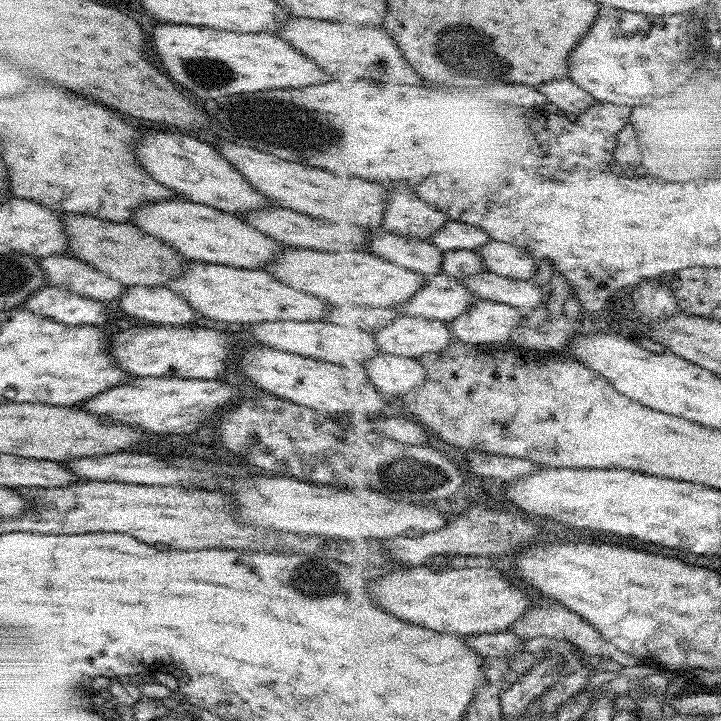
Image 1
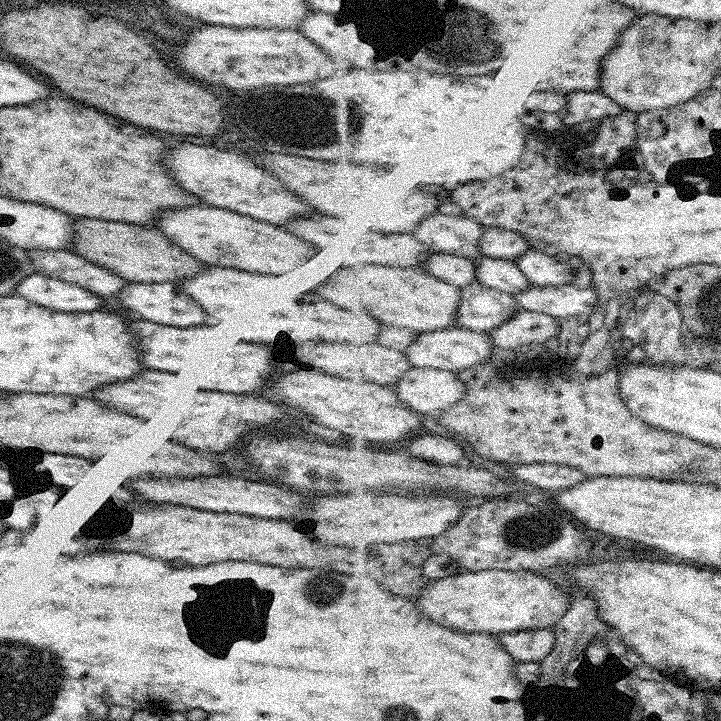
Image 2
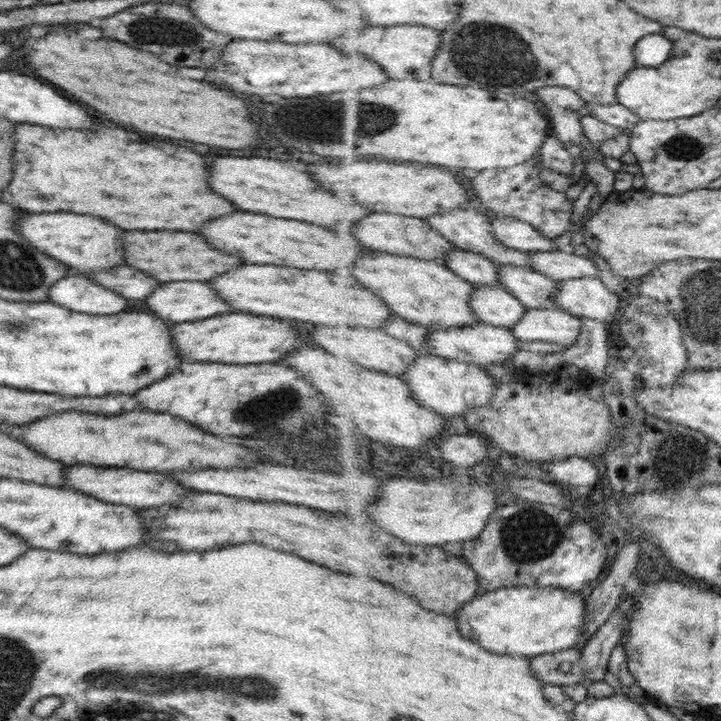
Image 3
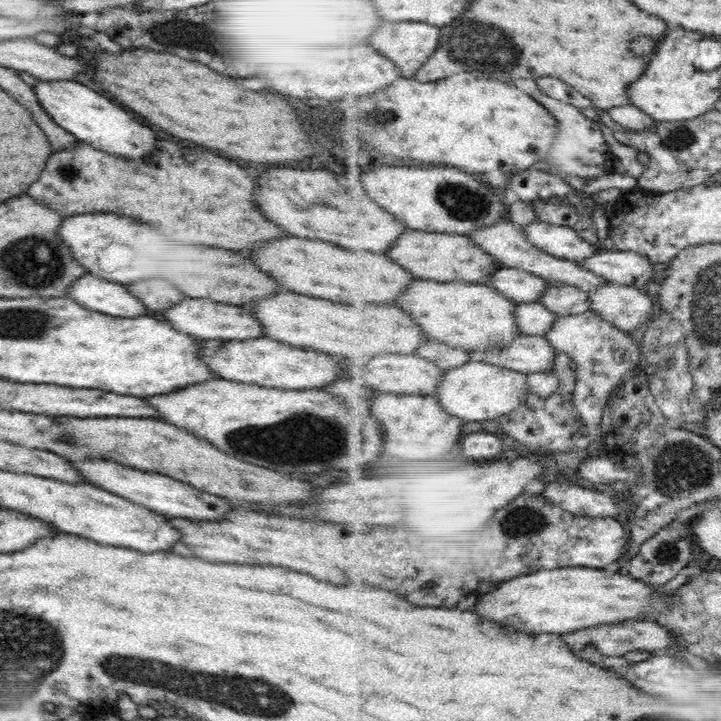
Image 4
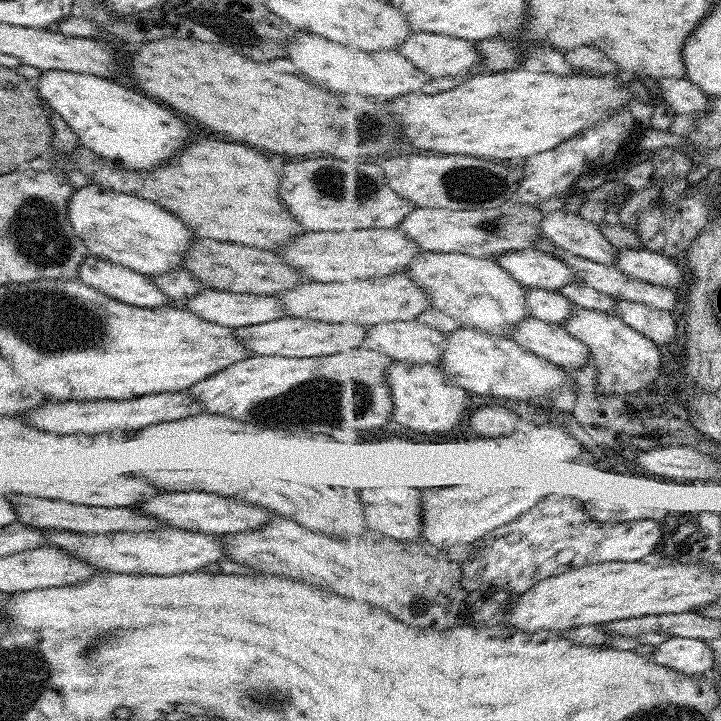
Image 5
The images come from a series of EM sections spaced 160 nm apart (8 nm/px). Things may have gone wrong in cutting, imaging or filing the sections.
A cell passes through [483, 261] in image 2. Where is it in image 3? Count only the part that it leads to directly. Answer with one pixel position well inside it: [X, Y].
[536, 291]

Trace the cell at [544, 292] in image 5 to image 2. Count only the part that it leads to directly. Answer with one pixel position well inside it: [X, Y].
[482, 308]

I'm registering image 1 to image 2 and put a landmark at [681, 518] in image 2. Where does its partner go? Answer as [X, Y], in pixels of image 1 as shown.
[682, 508]

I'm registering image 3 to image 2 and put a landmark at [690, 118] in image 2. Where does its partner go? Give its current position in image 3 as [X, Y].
[687, 128]

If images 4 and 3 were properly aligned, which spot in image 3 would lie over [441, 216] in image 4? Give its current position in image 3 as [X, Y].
[434, 205]

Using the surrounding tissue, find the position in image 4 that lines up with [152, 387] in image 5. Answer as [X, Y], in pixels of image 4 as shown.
[143, 389]

